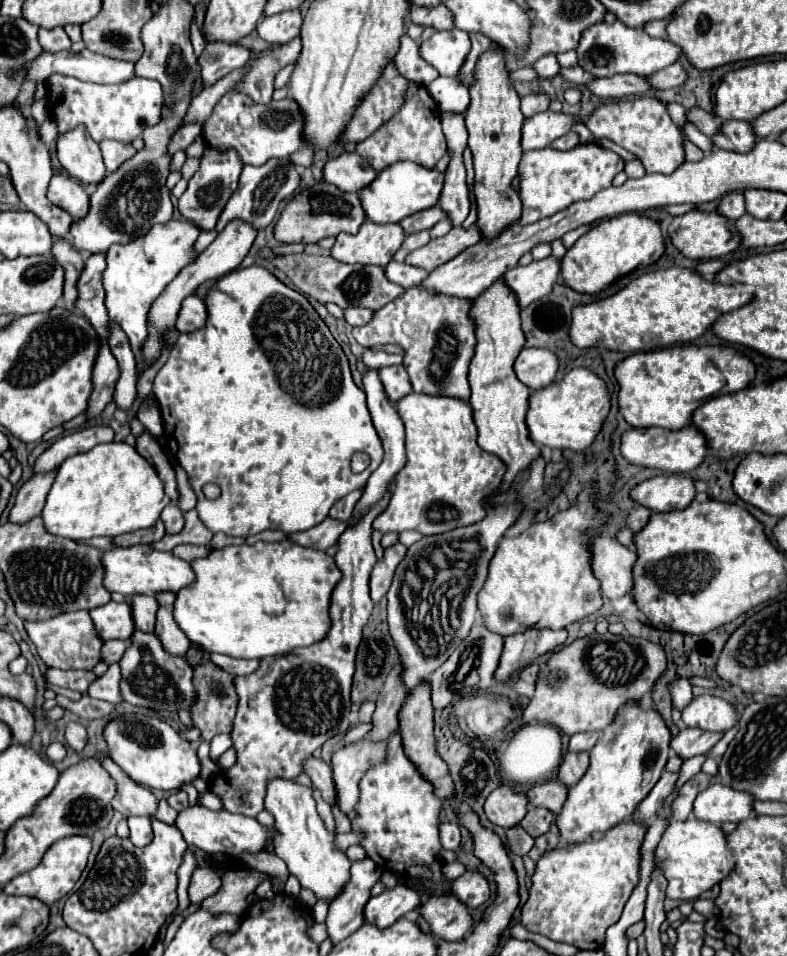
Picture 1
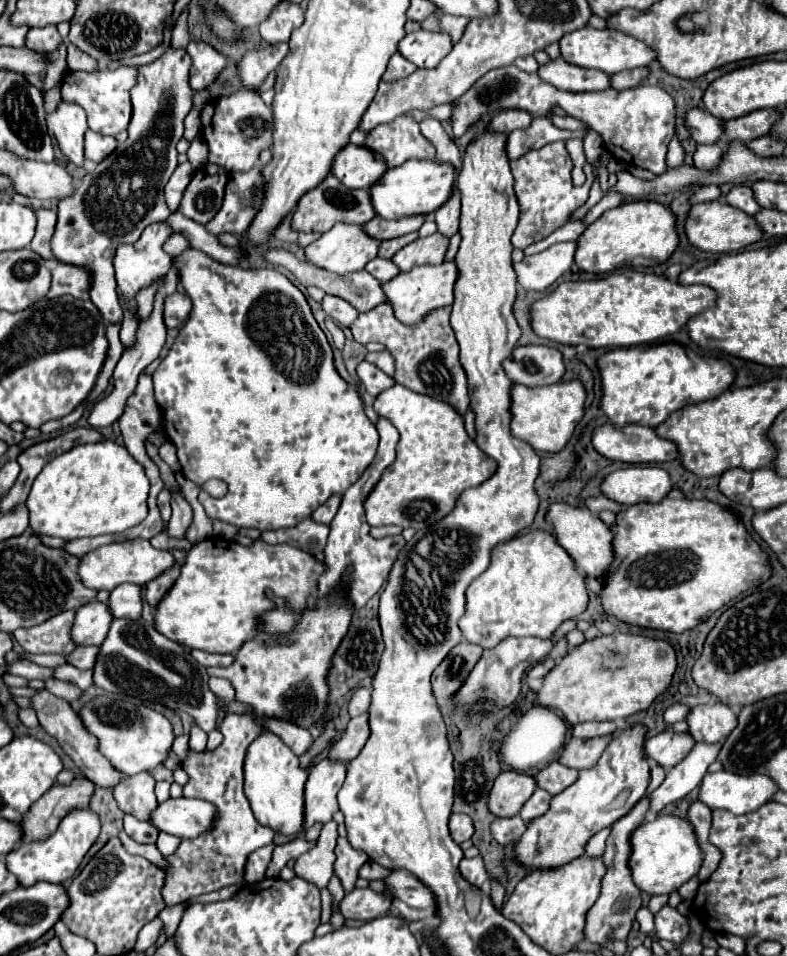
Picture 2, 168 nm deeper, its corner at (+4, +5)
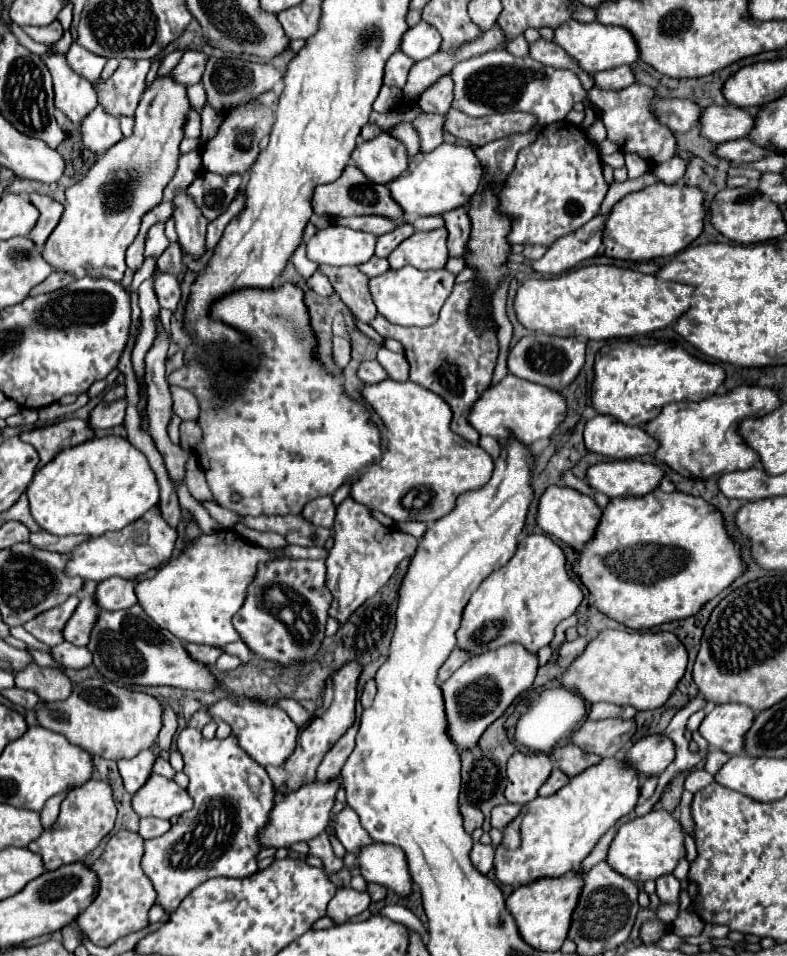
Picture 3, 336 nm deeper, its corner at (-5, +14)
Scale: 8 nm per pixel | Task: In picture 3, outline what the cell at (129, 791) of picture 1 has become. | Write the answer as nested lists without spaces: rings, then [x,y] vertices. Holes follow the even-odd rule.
[[[30,664],[26,670],[16,674],[16,686],[36,692],[42,702],[66,700],[72,694],[72,682],[64,672],[40,668],[38,664]]]

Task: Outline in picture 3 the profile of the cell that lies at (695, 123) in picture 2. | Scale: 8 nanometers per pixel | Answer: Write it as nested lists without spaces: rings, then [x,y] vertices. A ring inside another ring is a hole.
[[[660,96],[656,100],[656,114],[676,134],[684,134],[684,132],[692,130],[694,126],[698,126],[700,110],[702,108],[692,100],[680,100],[680,98],[664,100]]]

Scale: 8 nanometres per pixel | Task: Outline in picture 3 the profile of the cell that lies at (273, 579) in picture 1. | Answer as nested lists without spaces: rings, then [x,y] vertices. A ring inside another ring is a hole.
[[[220,530],[216,534],[202,534],[194,546],[188,546],[186,552],[174,556],[168,564],[164,564],[154,578],[136,584],[138,604],[148,612],[148,616],[164,630],[170,630],[182,642],[196,642],[196,644],[210,644],[216,648],[224,648],[230,642],[240,640],[240,634],[232,626],[232,616],[242,608],[244,596],[248,596],[248,584],[256,578],[258,564],[280,558],[274,550],[256,546],[234,530]]]

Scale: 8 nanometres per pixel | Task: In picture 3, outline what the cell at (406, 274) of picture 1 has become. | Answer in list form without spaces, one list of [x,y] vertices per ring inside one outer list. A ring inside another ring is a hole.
[[[372,256],[366,264],[360,264],[358,268],[360,268],[364,274],[368,274],[368,276],[372,278],[372,276],[380,276],[380,274],[384,274],[386,270],[390,270],[390,264],[388,264],[388,260],[386,260],[386,258]]]

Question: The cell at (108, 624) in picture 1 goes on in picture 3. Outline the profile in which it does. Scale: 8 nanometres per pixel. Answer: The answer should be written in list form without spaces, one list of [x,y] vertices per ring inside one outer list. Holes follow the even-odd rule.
[[[84,598],[72,618],[68,620],[64,628],[64,638],[76,646],[86,646],[88,636],[92,634],[92,628],[96,624],[96,614],[100,614],[100,608],[94,598]]]

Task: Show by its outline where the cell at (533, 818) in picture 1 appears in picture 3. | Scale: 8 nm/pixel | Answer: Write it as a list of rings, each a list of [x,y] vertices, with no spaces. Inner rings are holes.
[[[554,768],[552,774],[550,774],[550,778],[546,780],[546,784],[538,790],[538,796],[552,796],[552,794],[556,794],[562,786],[568,784],[568,780],[570,778],[566,774],[562,774],[558,768]]]

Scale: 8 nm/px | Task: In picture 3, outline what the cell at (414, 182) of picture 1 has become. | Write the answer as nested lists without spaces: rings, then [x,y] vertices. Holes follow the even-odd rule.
[[[442,144],[428,154],[418,152],[414,158],[410,158],[404,176],[400,176],[400,180],[392,180],[388,188],[406,216],[434,216],[458,206],[468,206],[470,196],[478,190],[480,174],[480,162],[468,146]]]

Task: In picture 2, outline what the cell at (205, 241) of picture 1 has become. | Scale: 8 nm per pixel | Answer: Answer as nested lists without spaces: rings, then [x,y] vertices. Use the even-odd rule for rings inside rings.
[[[173,233],[165,243],[163,243],[163,251],[169,253],[169,255],[175,255],[175,253],[181,253],[183,249],[187,249],[187,239],[183,235],[177,235]]]

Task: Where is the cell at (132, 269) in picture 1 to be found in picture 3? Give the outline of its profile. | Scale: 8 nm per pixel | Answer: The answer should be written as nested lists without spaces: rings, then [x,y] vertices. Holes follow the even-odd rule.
[[[154,224],[146,234],[146,246],[144,246],[144,258],[158,258],[166,248],[168,240],[164,236],[164,224]]]

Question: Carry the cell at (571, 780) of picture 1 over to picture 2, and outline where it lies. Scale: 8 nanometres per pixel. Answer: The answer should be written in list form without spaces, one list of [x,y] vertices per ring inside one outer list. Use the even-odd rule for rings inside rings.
[[[603,735],[603,737],[593,737],[593,739],[571,737],[571,741],[563,747],[559,761],[573,769],[589,769],[599,761],[599,757],[605,751],[605,747],[609,745],[611,737],[613,735]]]

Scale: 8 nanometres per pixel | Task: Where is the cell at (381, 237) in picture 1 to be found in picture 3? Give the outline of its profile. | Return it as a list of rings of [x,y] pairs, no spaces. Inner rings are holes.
[[[328,226],[310,238],[306,248],[308,258],[316,264],[358,266],[372,258],[376,236],[344,226]]]

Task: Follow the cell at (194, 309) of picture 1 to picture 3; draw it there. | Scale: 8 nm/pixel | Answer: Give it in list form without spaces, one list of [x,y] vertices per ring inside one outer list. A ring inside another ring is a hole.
[[[158,274],[154,288],[156,288],[156,294],[158,294],[160,306],[170,310],[170,312],[176,312],[176,308],[180,304],[180,298],[182,298],[178,278],[172,276],[172,274]]]

